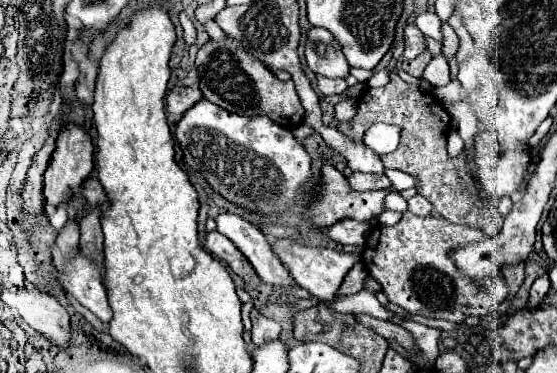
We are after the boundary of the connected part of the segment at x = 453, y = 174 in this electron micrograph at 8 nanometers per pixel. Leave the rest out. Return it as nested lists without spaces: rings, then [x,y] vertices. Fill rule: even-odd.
[[[391,72],[391,80],[383,88],[367,88],[357,102],[357,114],[351,124],[341,124],[341,132],[356,142],[362,141],[367,128],[375,122],[397,124],[401,128],[401,144],[393,154],[381,156],[385,168],[397,168],[401,172],[411,174],[419,184],[417,192],[431,200],[437,214],[453,224],[467,224],[487,232],[489,236],[497,236],[501,230],[501,216],[497,212],[477,212],[477,204],[473,204],[473,196],[465,196],[465,184],[471,186],[471,170],[467,168],[467,152],[463,150],[457,158],[447,154],[447,130],[449,130],[449,114],[443,104],[431,94],[423,92],[417,86],[403,82],[397,72]]]

